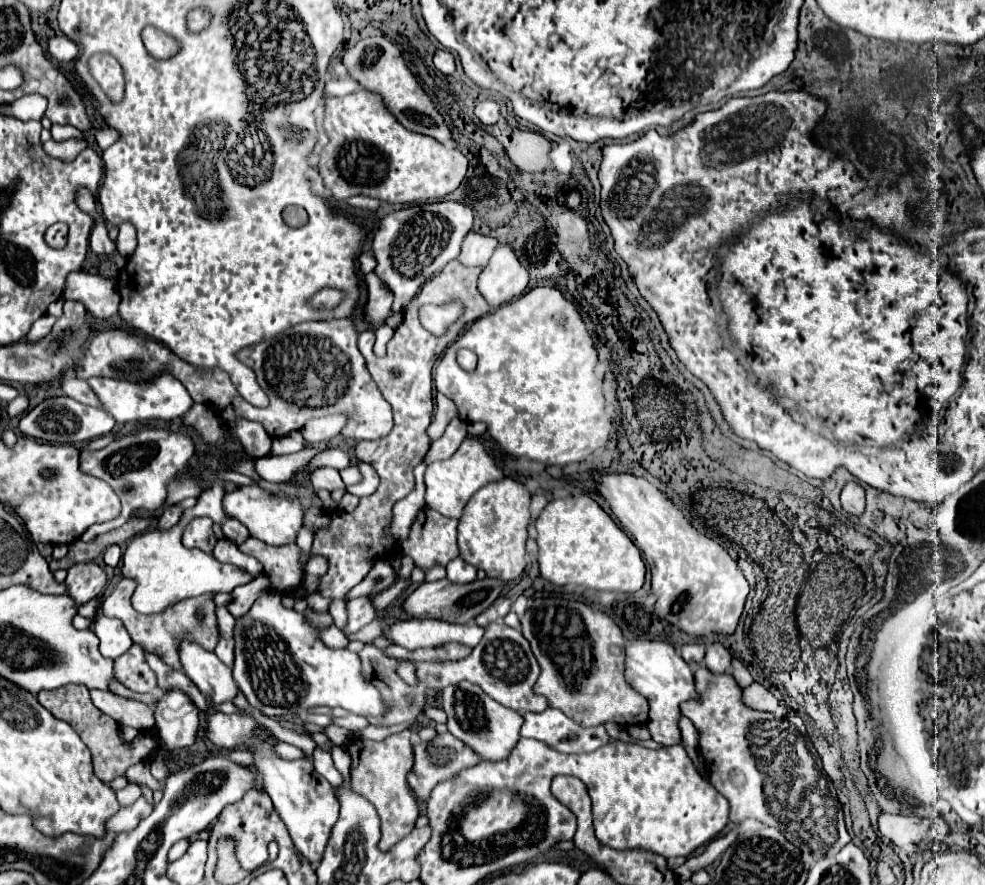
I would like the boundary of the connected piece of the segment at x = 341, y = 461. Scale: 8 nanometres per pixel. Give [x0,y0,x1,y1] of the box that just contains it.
[310,448,350,470]

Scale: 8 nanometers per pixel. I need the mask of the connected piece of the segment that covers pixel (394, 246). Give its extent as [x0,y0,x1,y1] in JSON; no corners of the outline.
[372,202,472,312]

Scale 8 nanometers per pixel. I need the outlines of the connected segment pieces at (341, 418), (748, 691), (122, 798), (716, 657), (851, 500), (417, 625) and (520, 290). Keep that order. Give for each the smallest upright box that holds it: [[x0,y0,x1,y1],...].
[[302,414,348,444],[744,682,780,712],[116,784,142,806],[704,642,730,672],[842,482,864,514],[386,620,484,650],[478,244,530,308]]

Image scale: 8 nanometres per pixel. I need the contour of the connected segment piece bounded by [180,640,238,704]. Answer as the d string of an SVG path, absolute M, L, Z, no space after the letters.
M182 640L180 642L180 664L184 674L212 698L212 702L226 702L232 700L238 692L232 670L216 658L214 652L204 650L196 642Z

